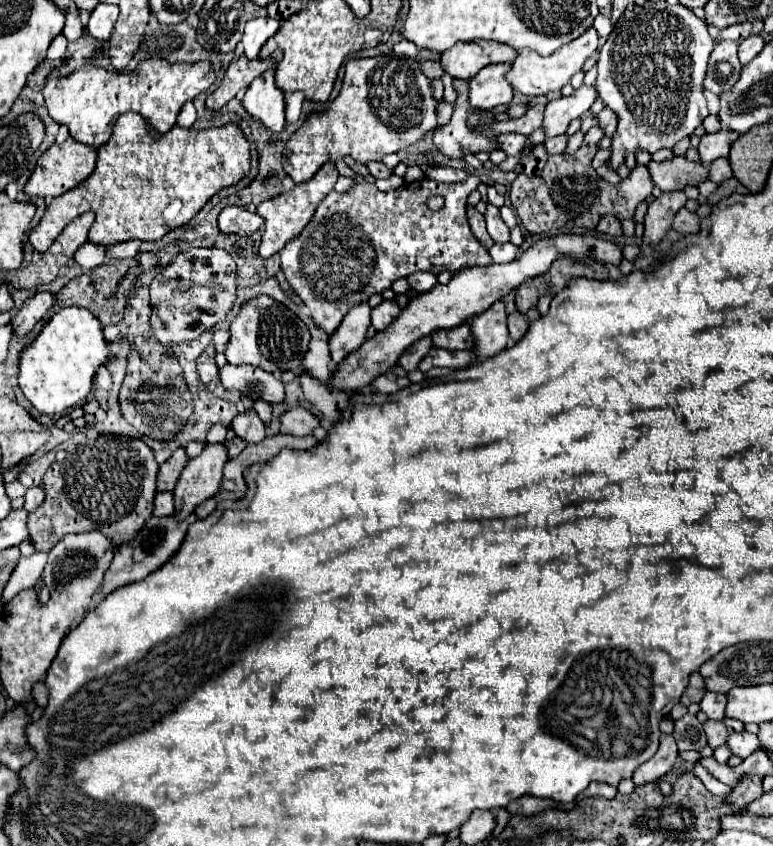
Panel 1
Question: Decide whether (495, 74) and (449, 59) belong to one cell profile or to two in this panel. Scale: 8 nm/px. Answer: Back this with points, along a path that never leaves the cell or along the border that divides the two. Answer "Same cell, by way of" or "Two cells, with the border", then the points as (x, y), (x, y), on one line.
Two cells, with the border (468, 82), (474, 75), (478, 74), (480, 69), (488, 65), (498, 63), (511, 64)

